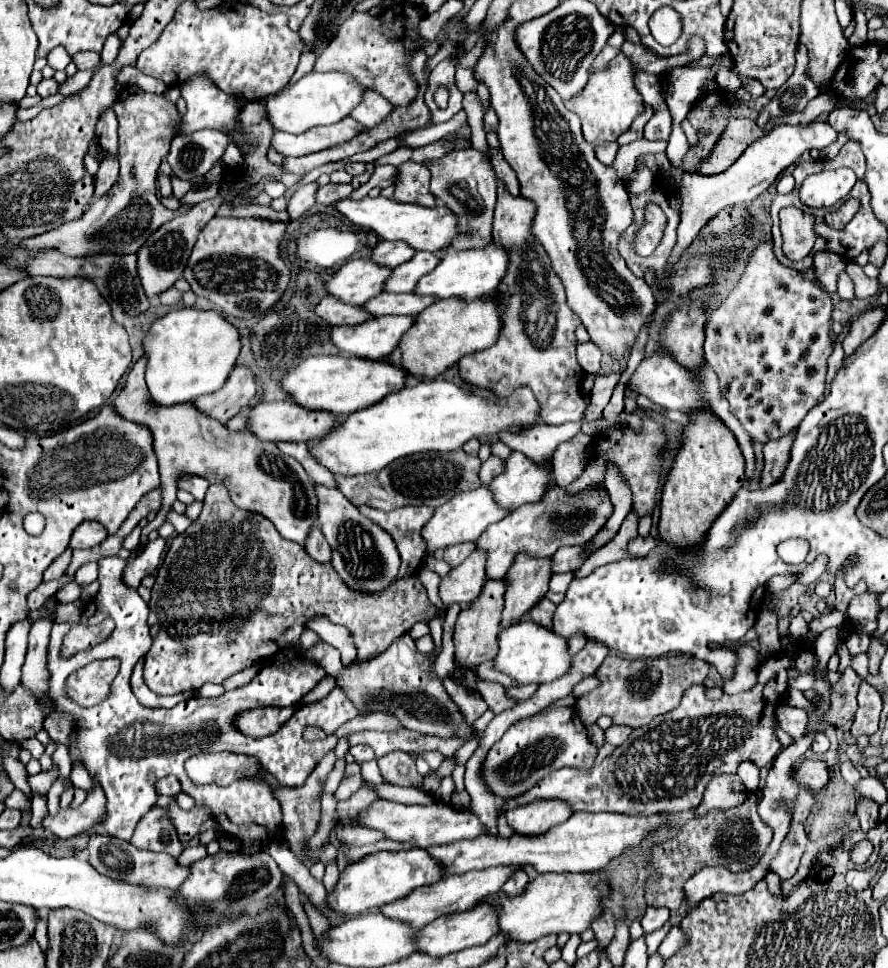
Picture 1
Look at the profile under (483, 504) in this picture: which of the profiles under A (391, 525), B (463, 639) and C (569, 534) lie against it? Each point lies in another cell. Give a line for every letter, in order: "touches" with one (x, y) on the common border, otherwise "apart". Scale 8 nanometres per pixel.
A: touches (422, 533)
B: apart
C: touches (491, 524)

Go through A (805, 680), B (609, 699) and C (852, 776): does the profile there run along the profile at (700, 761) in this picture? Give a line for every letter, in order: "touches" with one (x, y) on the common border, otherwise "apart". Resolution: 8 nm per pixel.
A: touches (792, 678)
B: touches (669, 710)
C: apart

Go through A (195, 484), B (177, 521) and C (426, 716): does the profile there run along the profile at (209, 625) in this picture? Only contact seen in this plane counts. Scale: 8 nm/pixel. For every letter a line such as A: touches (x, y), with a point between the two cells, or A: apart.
A: touches (205, 492)
B: touches (186, 529)
C: touches (381, 652)

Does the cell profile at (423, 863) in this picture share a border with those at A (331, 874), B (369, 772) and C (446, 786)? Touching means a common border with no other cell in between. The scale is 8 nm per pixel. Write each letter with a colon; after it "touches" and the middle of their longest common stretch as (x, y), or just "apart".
A: touches (336, 883)
B: apart
C: apart

